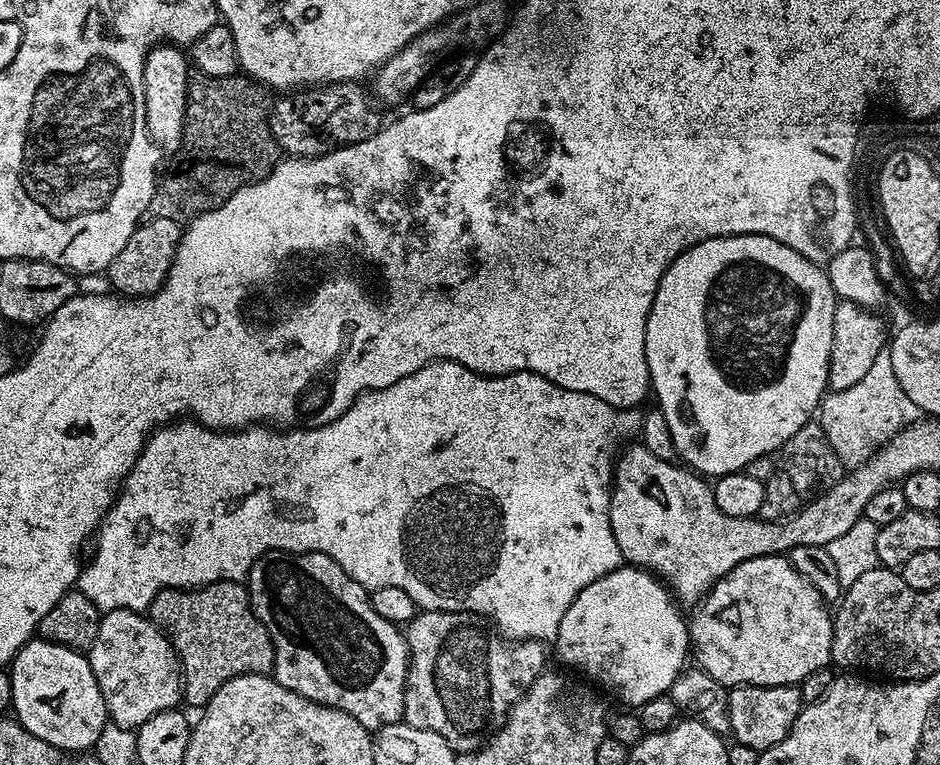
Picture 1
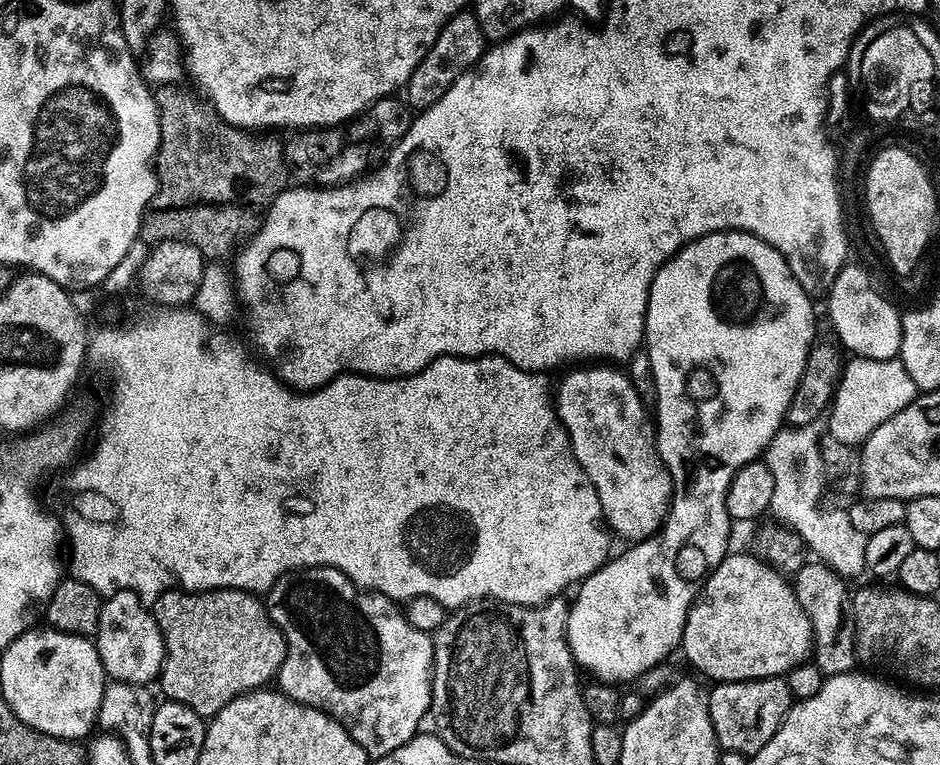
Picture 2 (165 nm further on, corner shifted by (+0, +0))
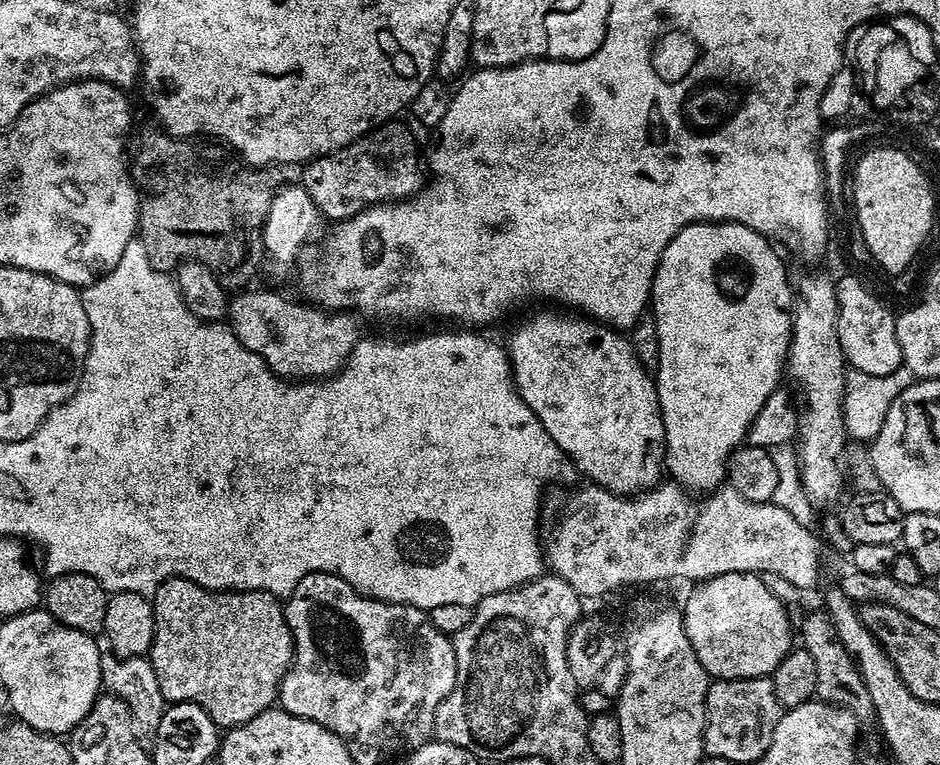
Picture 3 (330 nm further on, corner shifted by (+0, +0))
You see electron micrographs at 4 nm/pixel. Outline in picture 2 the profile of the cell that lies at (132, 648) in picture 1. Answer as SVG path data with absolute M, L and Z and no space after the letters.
M113 592L101 603L94 643L102 658L105 677L113 681L148 686L164 667L164 639L156 617L133 592Z

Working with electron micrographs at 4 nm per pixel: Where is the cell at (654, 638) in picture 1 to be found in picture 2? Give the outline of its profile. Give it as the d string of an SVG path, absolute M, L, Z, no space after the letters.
M711 232L702 238L692 241L685 248L680 249L667 260L654 274L654 282L650 286L650 298L646 310L644 323L644 342L653 366L654 382L657 384L657 400L654 407L654 427L656 430L656 449L660 452L662 462L672 478L672 503L668 509L668 517L664 519L664 526L655 538L633 543L621 556L613 555L605 564L581 580L575 589L576 601L571 601L568 610L568 645L577 665L585 673L593 672L597 681L613 686L624 686L627 680L636 682L640 675L651 667L665 663L672 651L681 647L684 638L684 627L692 603L696 601L702 587L701 582L723 562L729 555L728 539L732 536L734 521L728 516L724 505L726 490L734 478L734 474L742 466L752 460L763 457L768 443L776 437L788 415L788 407L794 398L794 390L798 390L798 382L806 370L806 358L810 354L812 345L817 339L816 316L812 313L813 297L802 290L798 278L790 270L790 266L782 258L782 254L774 246L764 240L751 236L749 232Z

